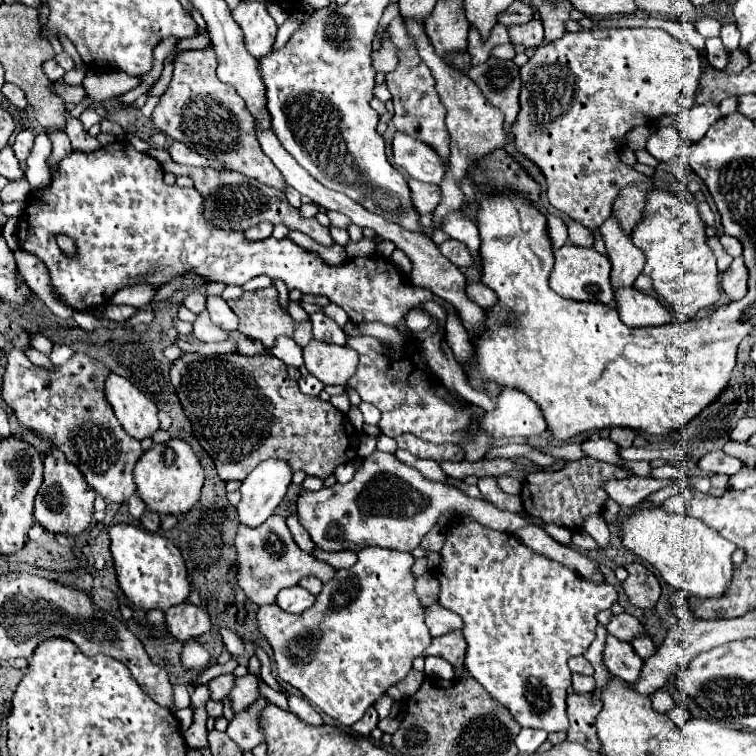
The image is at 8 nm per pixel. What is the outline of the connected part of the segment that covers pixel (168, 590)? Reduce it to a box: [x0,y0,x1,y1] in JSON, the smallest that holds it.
[110,525,190,611]

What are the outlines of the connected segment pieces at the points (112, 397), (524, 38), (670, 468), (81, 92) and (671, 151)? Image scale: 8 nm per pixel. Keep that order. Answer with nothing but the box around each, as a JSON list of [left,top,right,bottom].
[[106,373,158,441],[508,19,544,49],[652,463,680,479],[52,83,86,105],[646,127,680,163]]

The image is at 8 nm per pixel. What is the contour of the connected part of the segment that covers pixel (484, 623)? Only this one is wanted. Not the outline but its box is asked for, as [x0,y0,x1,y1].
[436,515,616,733]

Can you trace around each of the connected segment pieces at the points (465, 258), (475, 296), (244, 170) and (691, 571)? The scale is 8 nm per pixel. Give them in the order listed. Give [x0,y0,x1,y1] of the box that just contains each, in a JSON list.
[[438,239,472,269],[466,283,498,311],[154,47,284,189],[620,507,736,597]]

